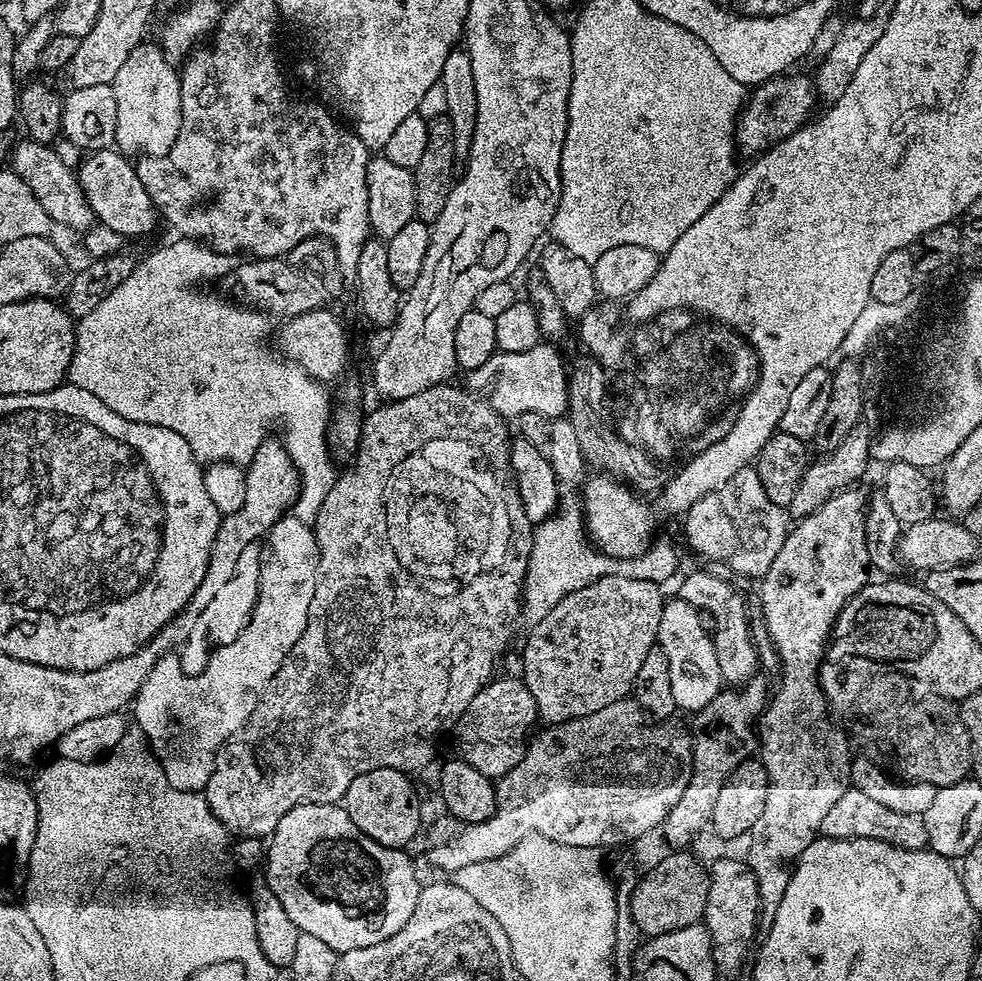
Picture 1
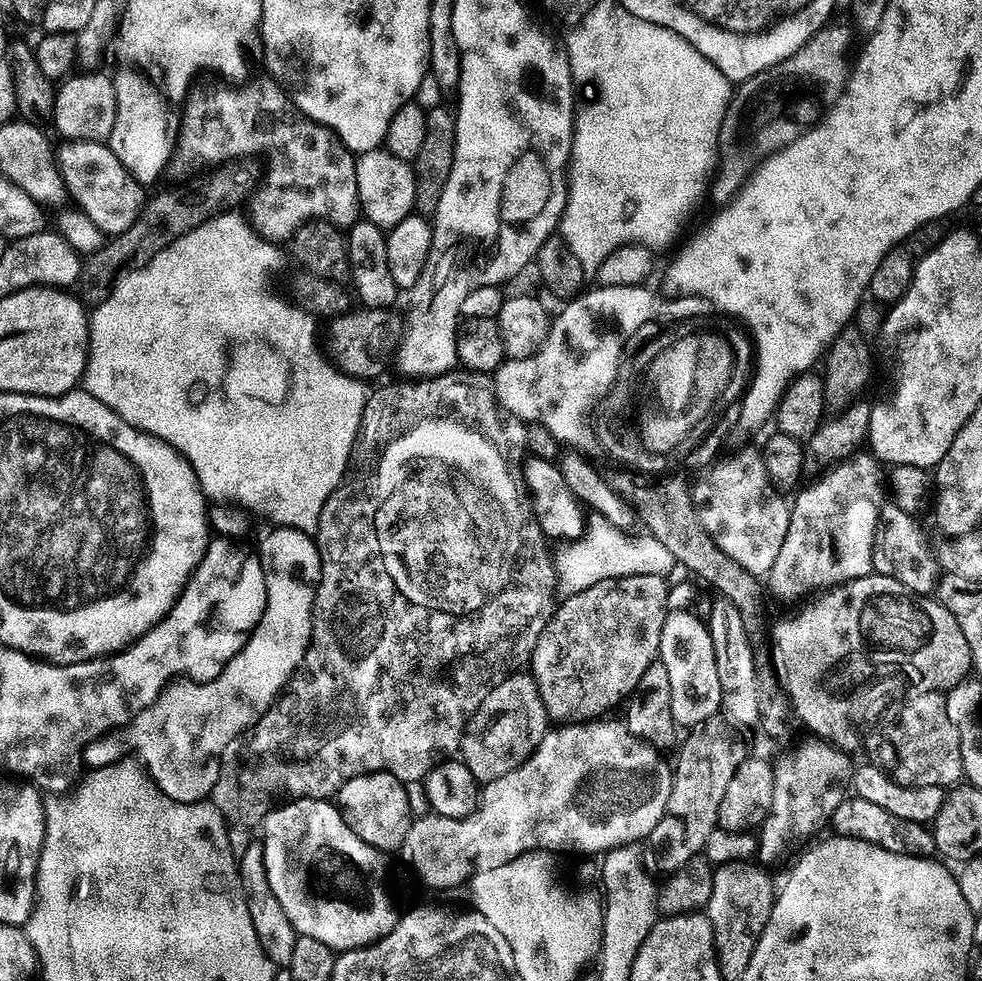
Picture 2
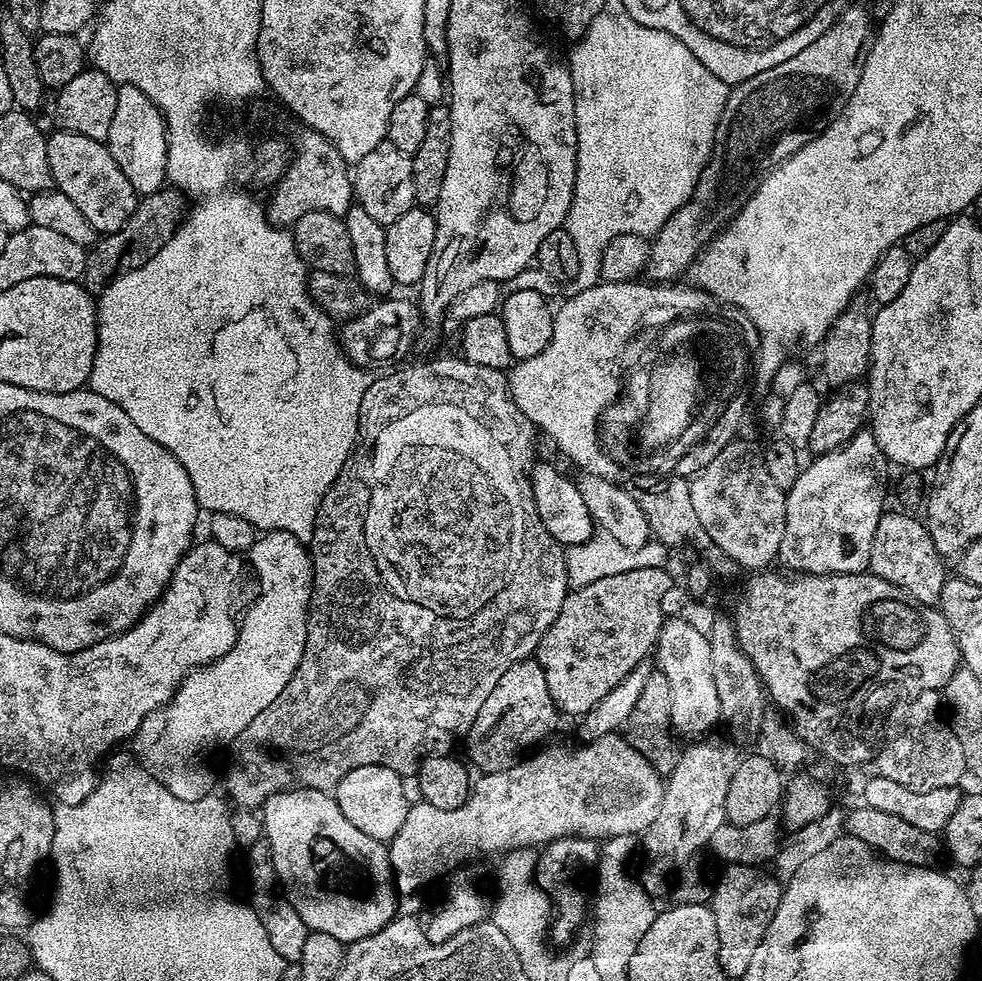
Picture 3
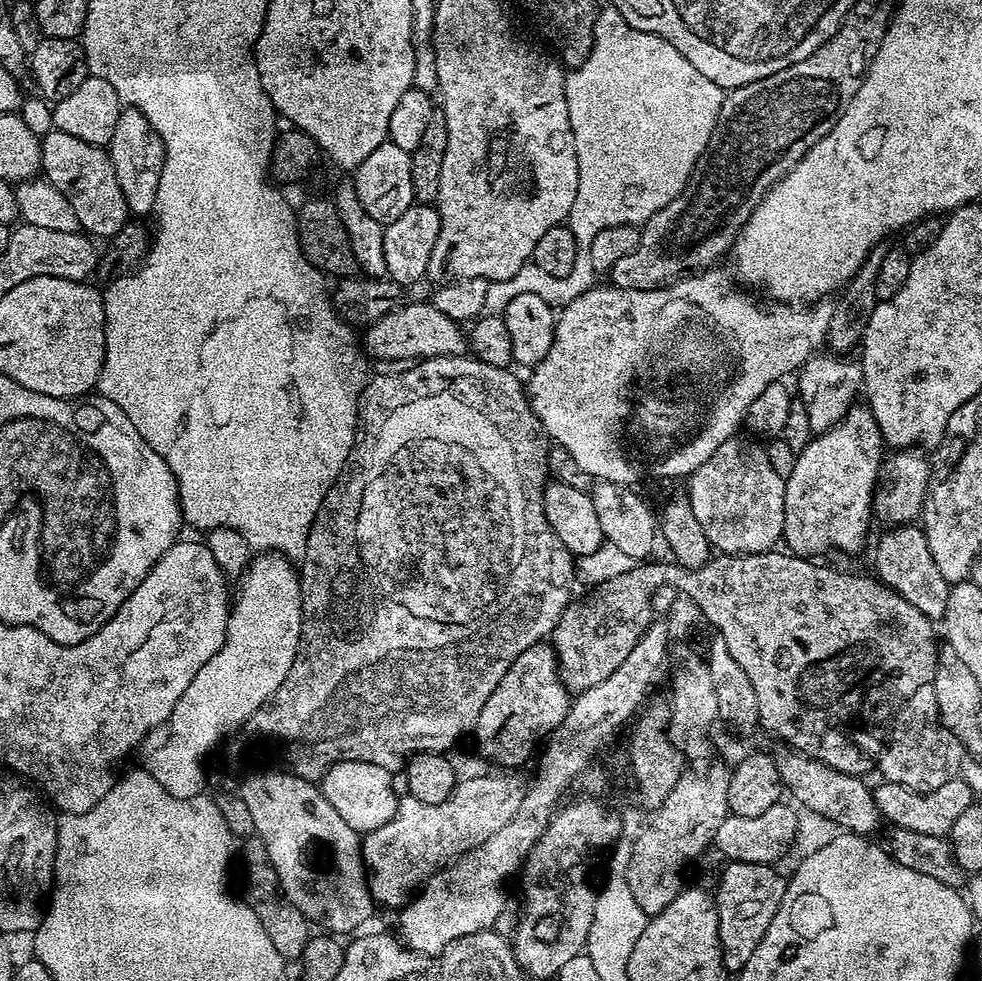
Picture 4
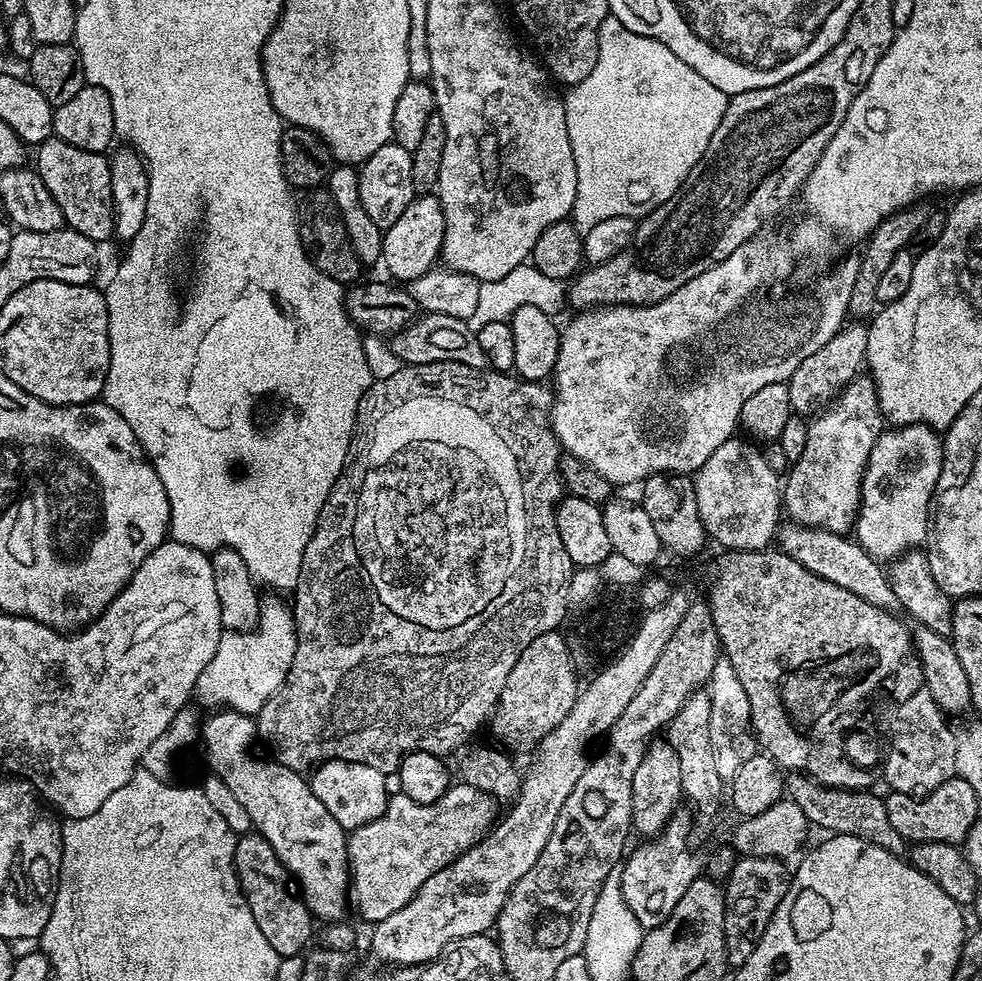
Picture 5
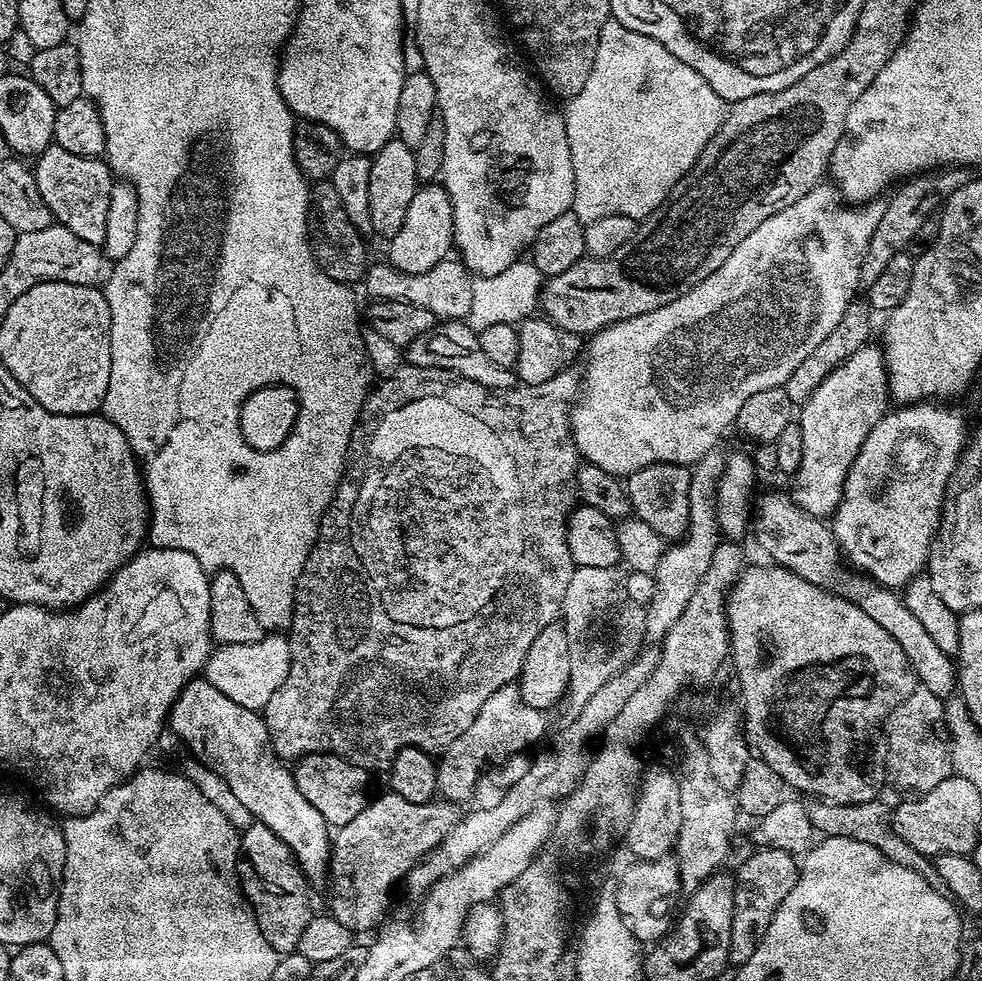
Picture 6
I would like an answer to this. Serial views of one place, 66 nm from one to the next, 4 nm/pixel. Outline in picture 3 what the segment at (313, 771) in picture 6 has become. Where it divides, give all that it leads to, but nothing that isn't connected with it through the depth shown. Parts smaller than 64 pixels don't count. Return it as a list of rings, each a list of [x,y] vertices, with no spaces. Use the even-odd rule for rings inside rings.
[[[358,766],[336,783],[336,805],[352,825],[362,830],[362,834],[381,842],[390,842],[394,834],[402,830],[402,822],[406,822],[410,807],[410,799],[404,793],[404,784],[401,776],[386,766]]]

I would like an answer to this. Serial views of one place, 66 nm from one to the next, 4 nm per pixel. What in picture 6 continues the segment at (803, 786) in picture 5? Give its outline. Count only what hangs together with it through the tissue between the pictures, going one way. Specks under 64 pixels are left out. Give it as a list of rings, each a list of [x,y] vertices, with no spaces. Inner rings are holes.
[[[874,799],[861,804],[832,804],[829,800],[816,800],[807,805],[809,820],[813,828],[821,837],[837,836],[838,838],[854,838],[854,842],[866,842],[866,846],[874,846],[890,862],[898,862],[898,866],[906,866],[906,870],[914,870],[938,890],[938,894],[950,897],[950,889],[946,882],[942,882],[942,874],[938,874],[935,863],[929,857],[924,856],[914,846],[909,846],[903,838],[894,834],[892,825],[892,813],[882,804]]]

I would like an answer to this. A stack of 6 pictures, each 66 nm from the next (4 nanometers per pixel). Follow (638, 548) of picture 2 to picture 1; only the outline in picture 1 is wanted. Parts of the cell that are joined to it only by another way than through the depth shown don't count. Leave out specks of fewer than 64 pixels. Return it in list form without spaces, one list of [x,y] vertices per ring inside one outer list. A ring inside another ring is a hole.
[[[561,495],[560,503],[555,512],[535,525],[532,534],[532,549],[528,559],[528,569],[524,575],[524,591],[522,593],[522,616],[529,620],[529,625],[535,626],[566,594],[574,590],[582,590],[582,586],[590,586],[603,576],[625,575],[628,571],[644,581],[652,581],[663,585],[678,570],[680,562],[675,546],[666,541],[657,539],[639,556],[631,561],[631,568],[625,559],[608,556],[595,548],[586,537],[584,509],[579,495]]]

